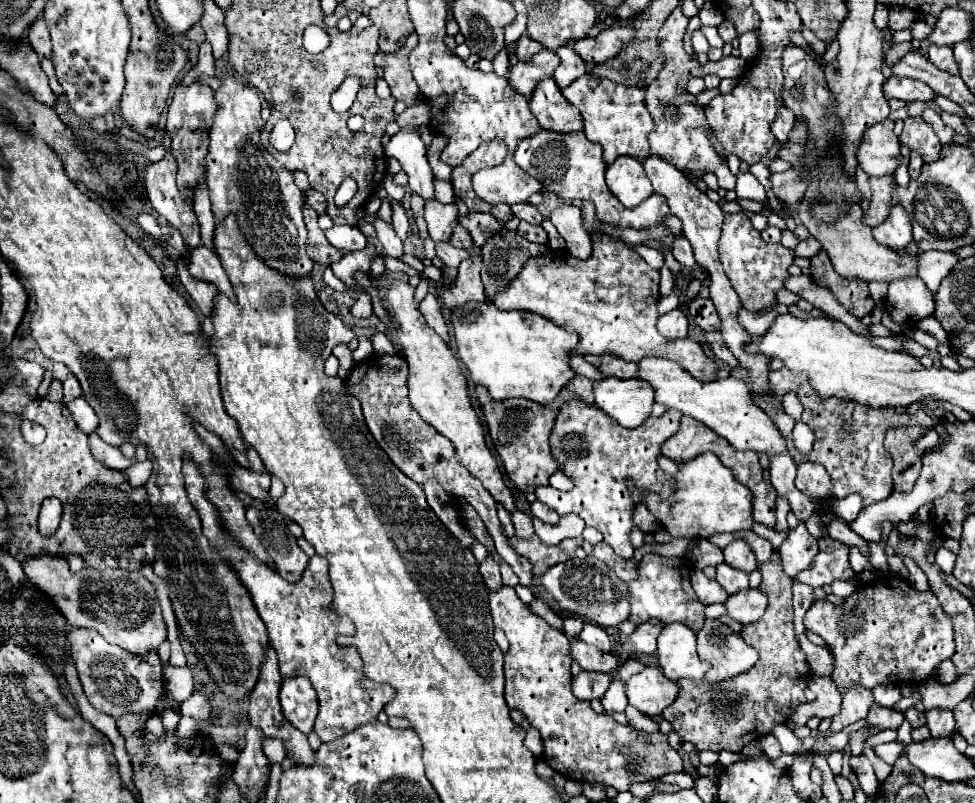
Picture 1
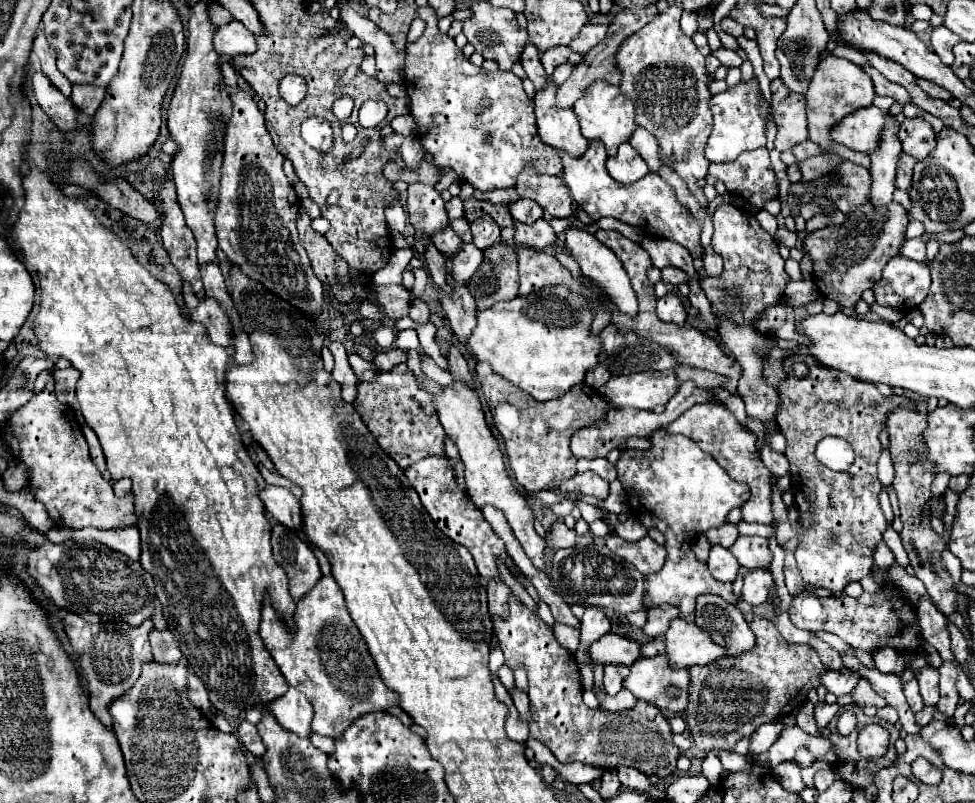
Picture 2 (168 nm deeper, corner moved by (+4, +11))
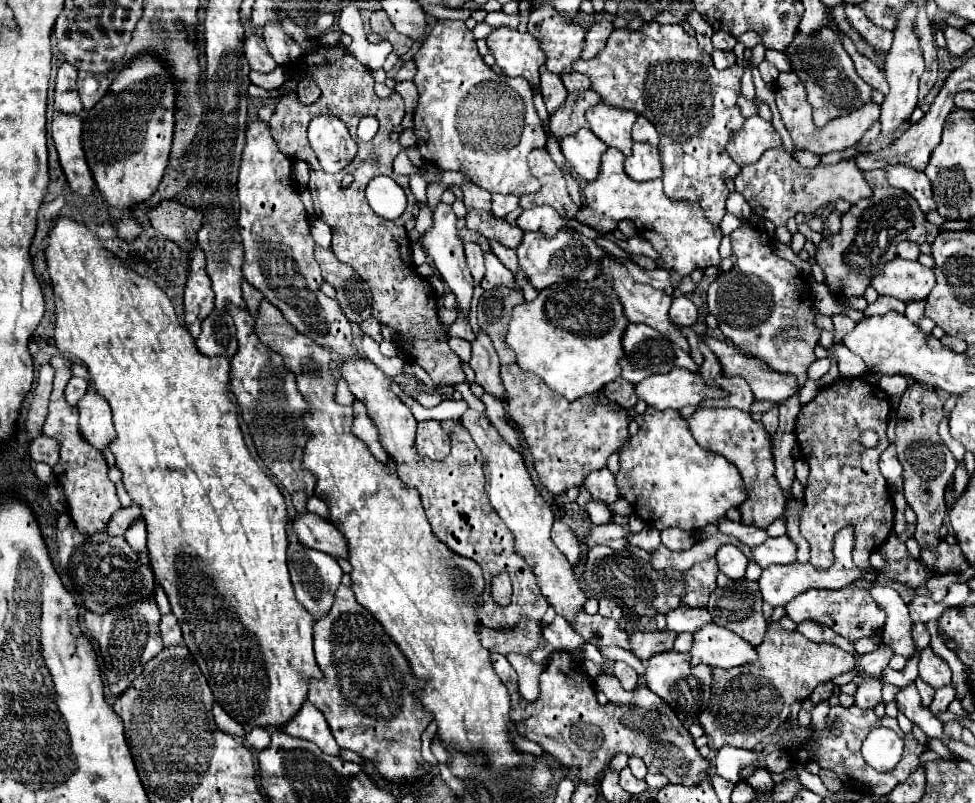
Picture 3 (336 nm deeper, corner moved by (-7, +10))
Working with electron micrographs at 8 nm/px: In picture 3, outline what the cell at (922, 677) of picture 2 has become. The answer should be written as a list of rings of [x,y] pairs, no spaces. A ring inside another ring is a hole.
[[[931,646],[919,652],[919,676],[933,688],[951,684],[951,670],[947,662],[941,656],[937,656]]]

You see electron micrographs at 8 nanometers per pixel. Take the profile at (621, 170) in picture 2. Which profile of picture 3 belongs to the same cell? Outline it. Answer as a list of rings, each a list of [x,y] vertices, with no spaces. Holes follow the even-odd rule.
[[[645,142],[633,144],[633,154],[625,160],[625,172],[629,178],[633,178],[637,182],[661,178],[659,150]]]

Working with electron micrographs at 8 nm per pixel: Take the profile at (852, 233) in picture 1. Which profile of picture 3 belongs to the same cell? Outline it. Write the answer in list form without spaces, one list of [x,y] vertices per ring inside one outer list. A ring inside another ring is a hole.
[[[825,24],[815,36],[803,36],[801,32],[795,34],[793,42],[785,50],[793,72],[799,76],[807,90],[807,102],[813,108],[813,122],[827,124],[829,120],[849,114],[851,110],[863,106],[871,100],[871,88],[867,82],[859,78],[853,68],[853,60],[845,52],[839,36]]]

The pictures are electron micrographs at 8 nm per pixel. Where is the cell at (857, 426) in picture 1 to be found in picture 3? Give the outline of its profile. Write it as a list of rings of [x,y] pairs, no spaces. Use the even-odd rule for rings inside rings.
[[[847,380],[821,388],[821,392],[805,404],[797,416],[795,434],[803,460],[809,464],[809,482],[805,488],[805,510],[801,514],[801,534],[811,546],[811,564],[817,568],[829,568],[833,564],[833,538],[835,534],[851,526],[855,530],[853,562],[861,570],[869,570],[869,556],[877,550],[893,530],[893,502],[887,480],[879,472],[879,456],[889,446],[887,440],[887,416],[889,396],[861,380]],[[865,428],[875,428],[881,436],[879,446],[865,450],[851,448],[859,444],[859,434]]]

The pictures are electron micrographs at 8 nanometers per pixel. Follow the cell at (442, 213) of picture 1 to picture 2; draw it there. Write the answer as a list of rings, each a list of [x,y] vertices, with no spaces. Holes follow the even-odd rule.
[[[444,227],[442,231],[436,231],[436,233],[432,235],[432,243],[438,247],[440,253],[452,257],[452,255],[460,249],[460,243],[462,243],[462,241],[460,241],[460,237],[452,231],[452,227]]]

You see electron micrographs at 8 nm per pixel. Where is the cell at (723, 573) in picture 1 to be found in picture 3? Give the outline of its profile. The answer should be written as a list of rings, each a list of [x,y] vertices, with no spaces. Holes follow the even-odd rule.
[[[727,544],[727,546],[719,548],[715,560],[717,560],[717,564],[719,564],[719,570],[721,570],[725,576],[733,578],[733,580],[745,576],[745,568],[747,568],[747,562],[749,562],[749,560],[745,558],[745,554],[743,554],[737,546],[733,546],[733,544]]]

